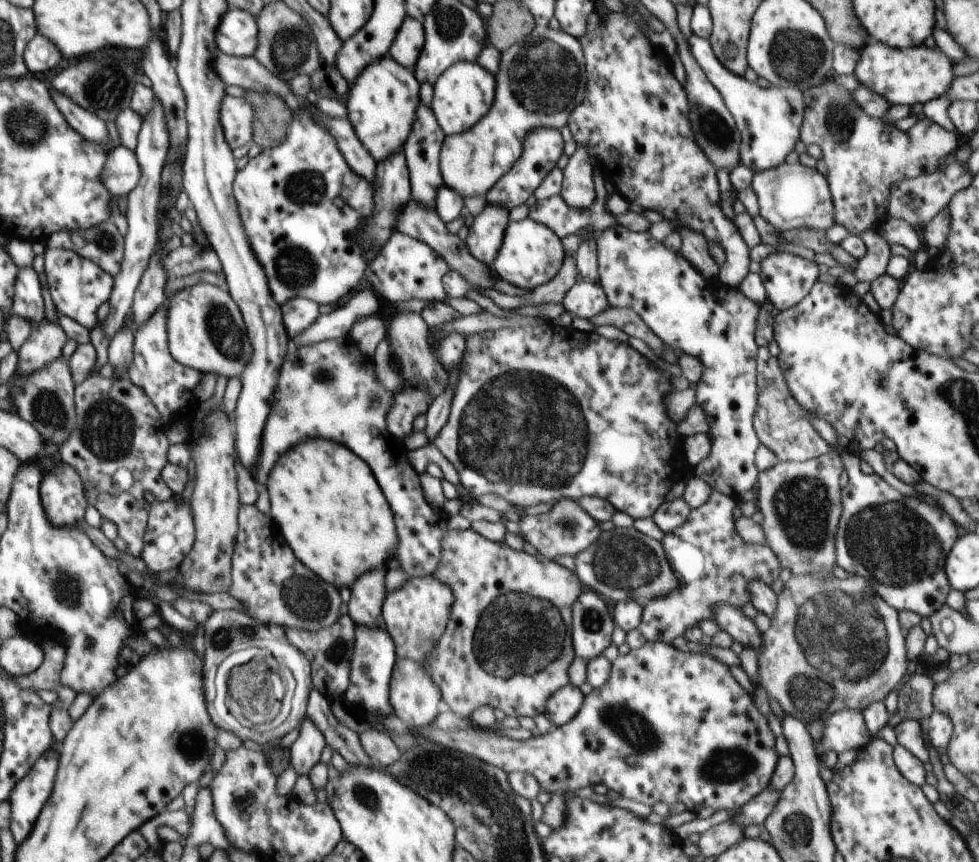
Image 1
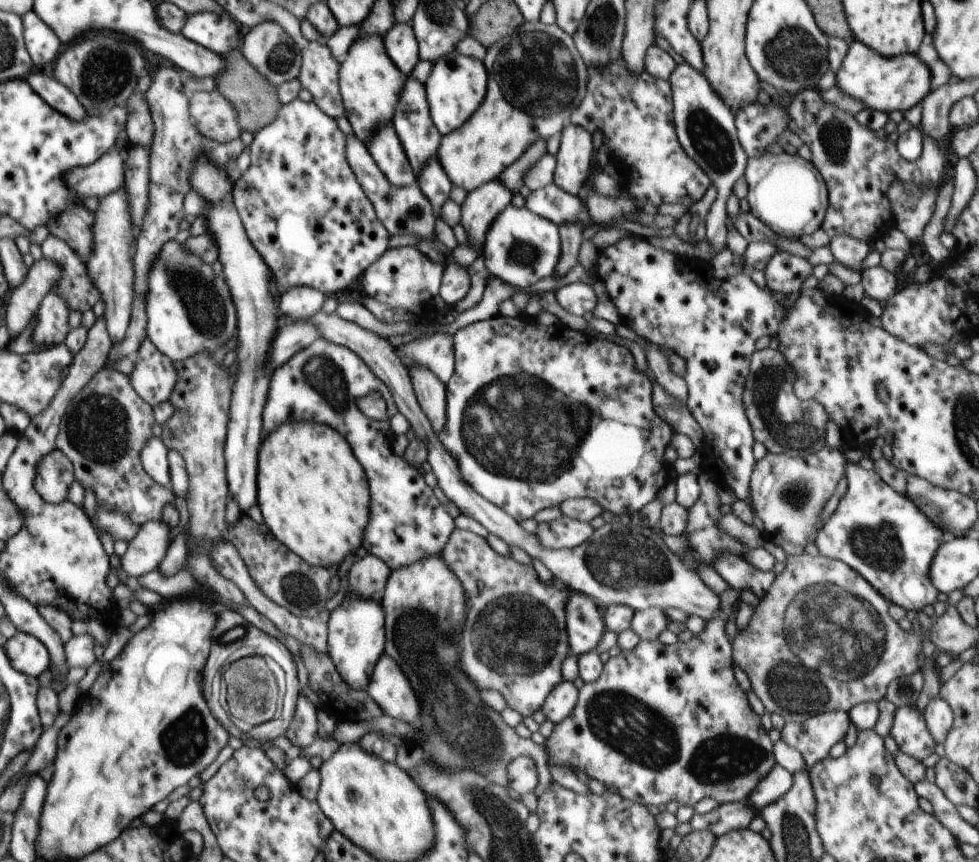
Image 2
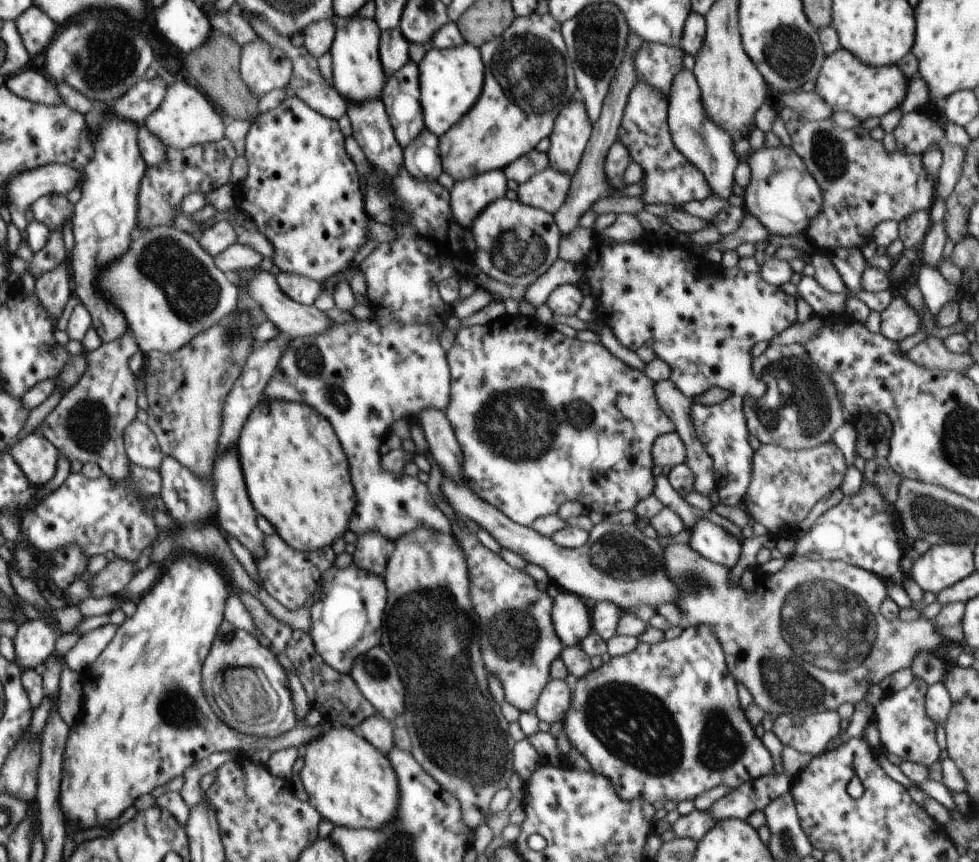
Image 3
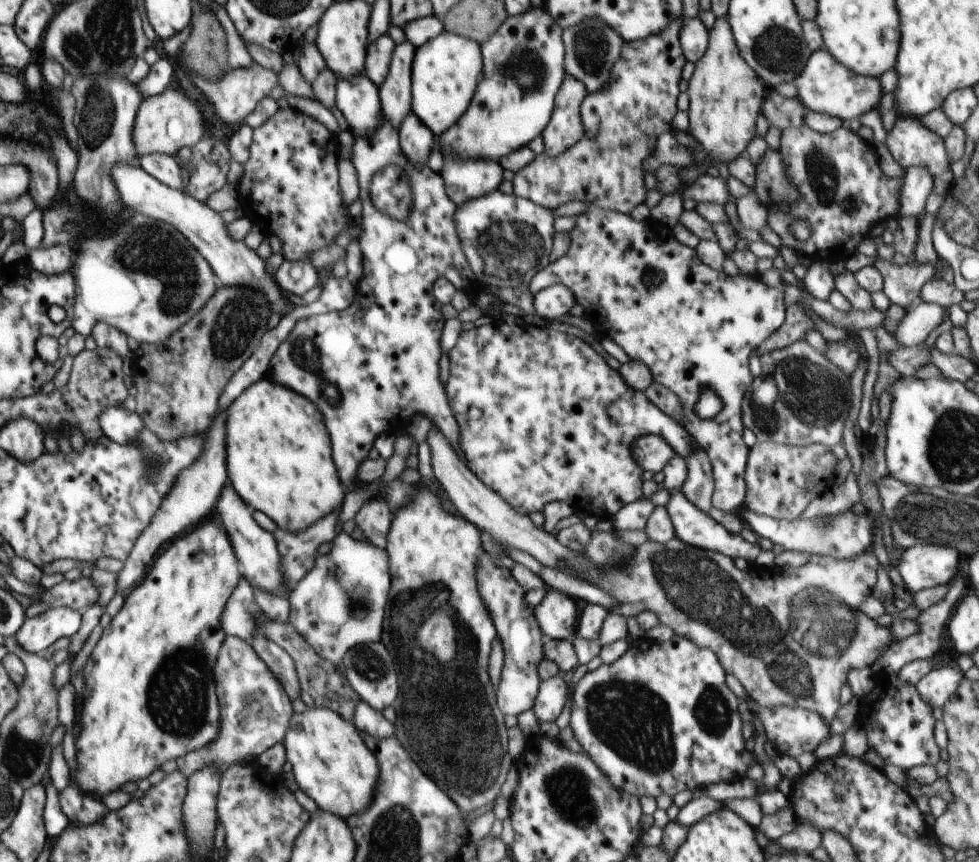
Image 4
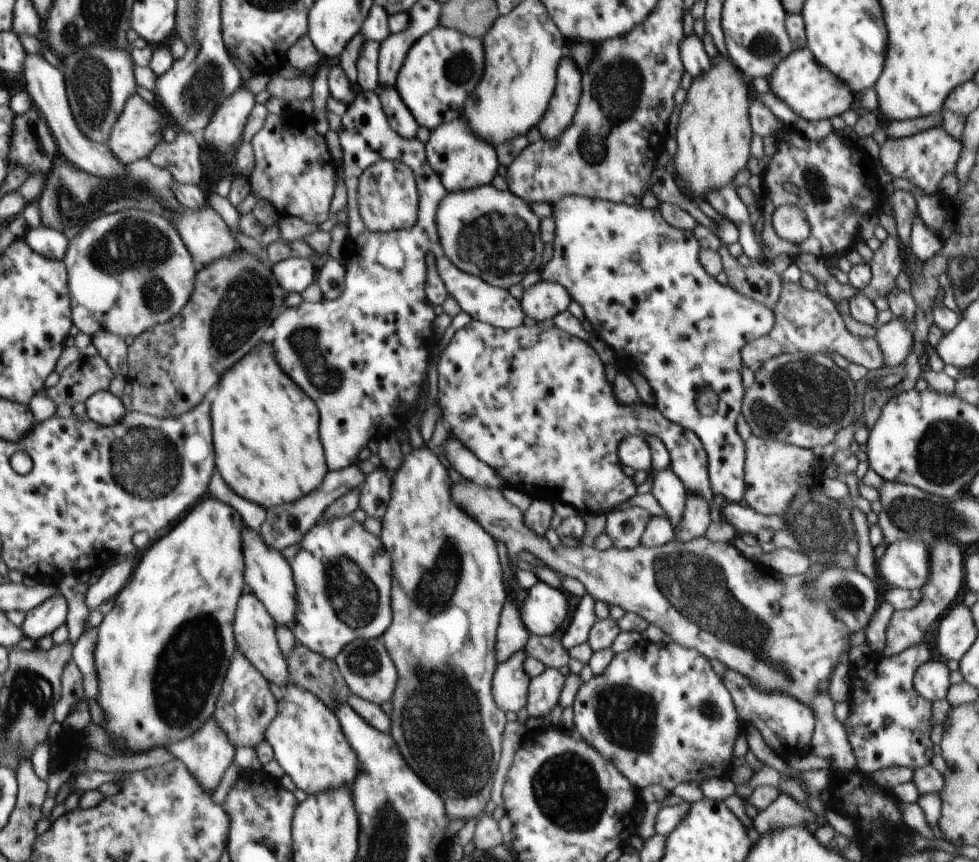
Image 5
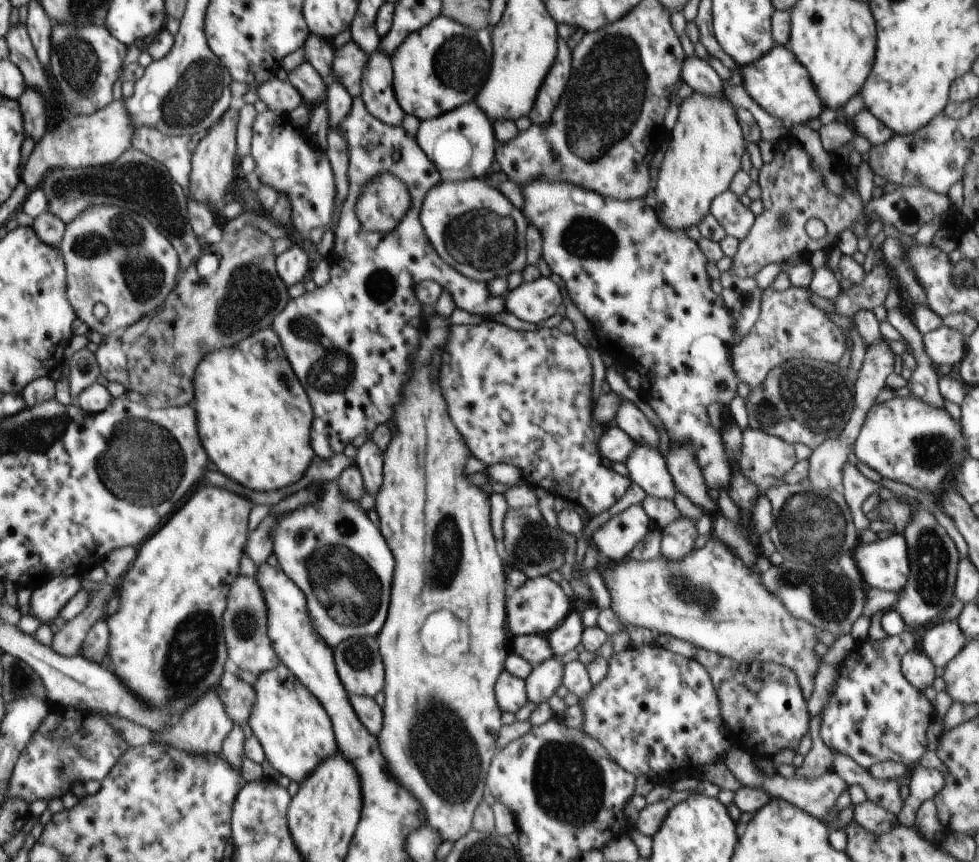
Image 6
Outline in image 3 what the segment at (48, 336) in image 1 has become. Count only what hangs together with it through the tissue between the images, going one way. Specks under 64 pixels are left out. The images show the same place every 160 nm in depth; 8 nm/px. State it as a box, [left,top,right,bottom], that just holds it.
[35,262,70,319]

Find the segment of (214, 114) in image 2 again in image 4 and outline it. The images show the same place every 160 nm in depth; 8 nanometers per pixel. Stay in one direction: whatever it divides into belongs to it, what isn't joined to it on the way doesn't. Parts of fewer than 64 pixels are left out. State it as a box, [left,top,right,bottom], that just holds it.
[133,87,206,159]

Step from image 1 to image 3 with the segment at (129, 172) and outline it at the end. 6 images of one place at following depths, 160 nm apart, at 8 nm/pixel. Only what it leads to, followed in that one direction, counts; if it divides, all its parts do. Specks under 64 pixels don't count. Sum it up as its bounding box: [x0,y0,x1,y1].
[5,163,85,232]

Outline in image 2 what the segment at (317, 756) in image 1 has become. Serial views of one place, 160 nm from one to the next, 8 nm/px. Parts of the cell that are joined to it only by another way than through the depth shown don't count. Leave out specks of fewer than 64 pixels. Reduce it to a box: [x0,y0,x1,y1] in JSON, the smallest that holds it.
[284,694,318,748]

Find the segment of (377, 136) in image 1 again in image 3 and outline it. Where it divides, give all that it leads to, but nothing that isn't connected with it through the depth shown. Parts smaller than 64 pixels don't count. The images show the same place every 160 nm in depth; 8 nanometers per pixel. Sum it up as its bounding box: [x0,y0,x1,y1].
[331,15,387,103]

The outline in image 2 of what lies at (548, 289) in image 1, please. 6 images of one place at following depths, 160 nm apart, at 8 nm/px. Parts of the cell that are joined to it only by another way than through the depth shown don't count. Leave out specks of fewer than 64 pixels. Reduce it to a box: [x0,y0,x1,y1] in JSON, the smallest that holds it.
[553,223,583,278]

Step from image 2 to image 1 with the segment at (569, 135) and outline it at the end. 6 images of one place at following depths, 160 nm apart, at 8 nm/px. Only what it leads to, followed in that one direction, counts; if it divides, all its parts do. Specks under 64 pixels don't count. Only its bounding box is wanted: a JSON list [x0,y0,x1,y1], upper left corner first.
[560,146,596,208]

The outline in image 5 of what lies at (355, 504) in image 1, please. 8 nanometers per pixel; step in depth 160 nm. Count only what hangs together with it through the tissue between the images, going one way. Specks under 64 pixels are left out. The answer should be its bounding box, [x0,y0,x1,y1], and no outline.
[212,342,328,509]

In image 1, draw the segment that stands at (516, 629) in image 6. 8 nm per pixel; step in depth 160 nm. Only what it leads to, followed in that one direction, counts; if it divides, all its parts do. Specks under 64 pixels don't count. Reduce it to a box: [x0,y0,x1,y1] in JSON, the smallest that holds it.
[571,590,616,662]

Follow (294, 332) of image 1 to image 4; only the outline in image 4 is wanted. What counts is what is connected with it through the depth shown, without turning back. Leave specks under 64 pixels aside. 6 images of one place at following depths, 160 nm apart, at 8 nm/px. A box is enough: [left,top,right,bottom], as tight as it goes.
[275,261,318,296]

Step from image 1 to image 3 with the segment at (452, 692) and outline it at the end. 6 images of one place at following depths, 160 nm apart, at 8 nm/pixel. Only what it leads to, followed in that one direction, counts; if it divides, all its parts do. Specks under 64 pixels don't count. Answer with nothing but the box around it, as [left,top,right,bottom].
[455,531,565,713]

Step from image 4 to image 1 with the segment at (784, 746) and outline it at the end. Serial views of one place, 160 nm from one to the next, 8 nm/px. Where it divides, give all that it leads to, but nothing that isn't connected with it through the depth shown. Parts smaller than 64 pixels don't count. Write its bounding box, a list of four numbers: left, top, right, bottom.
[815,709,872,785]

